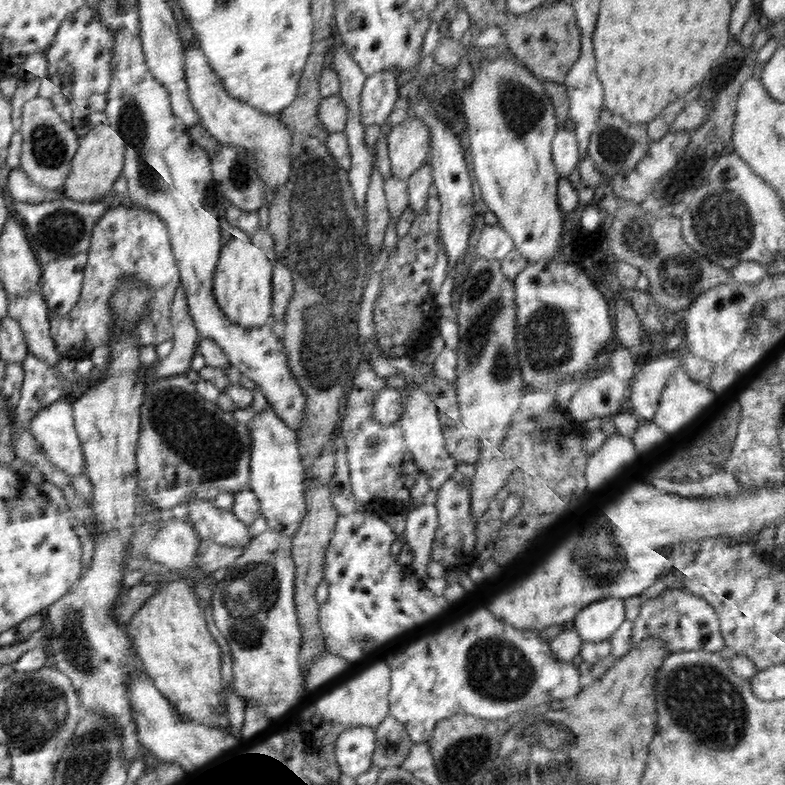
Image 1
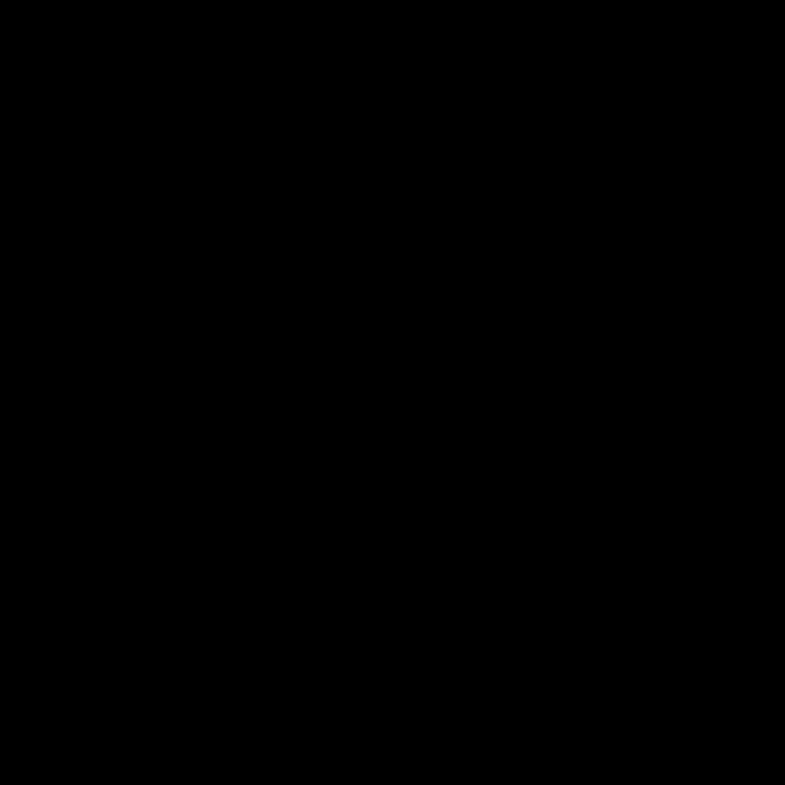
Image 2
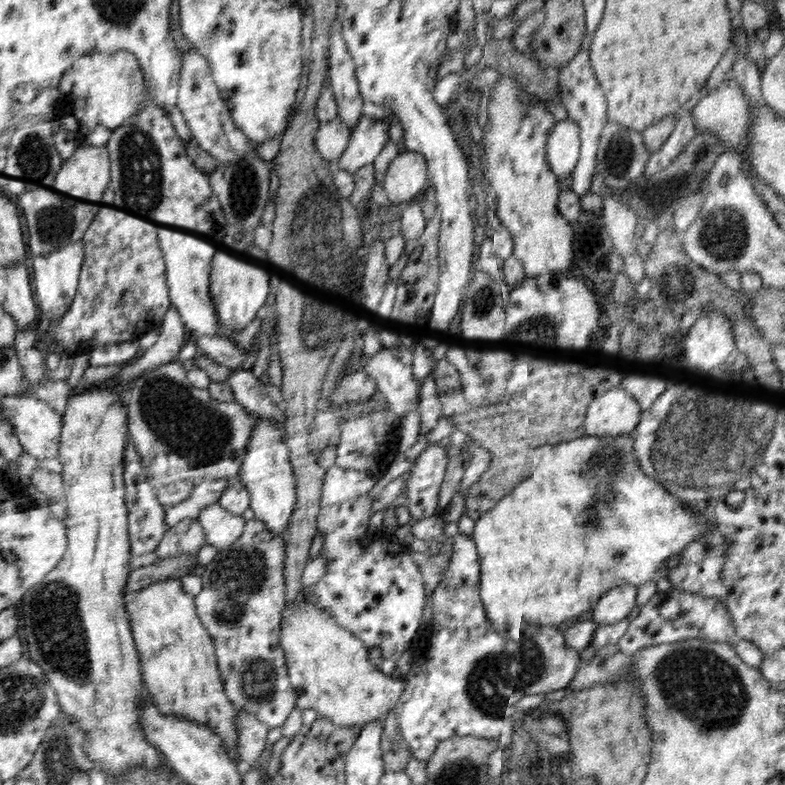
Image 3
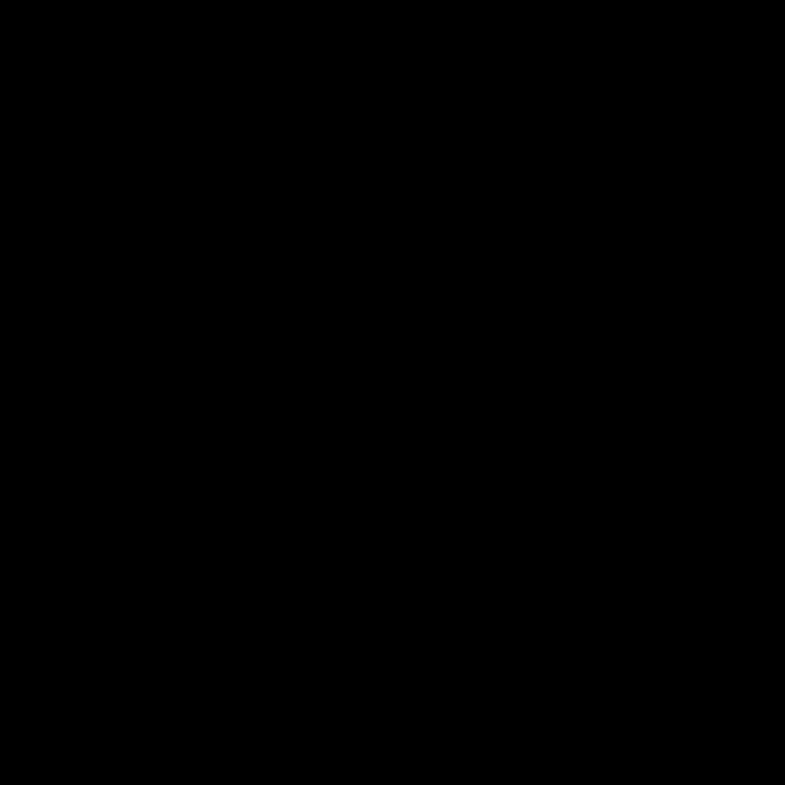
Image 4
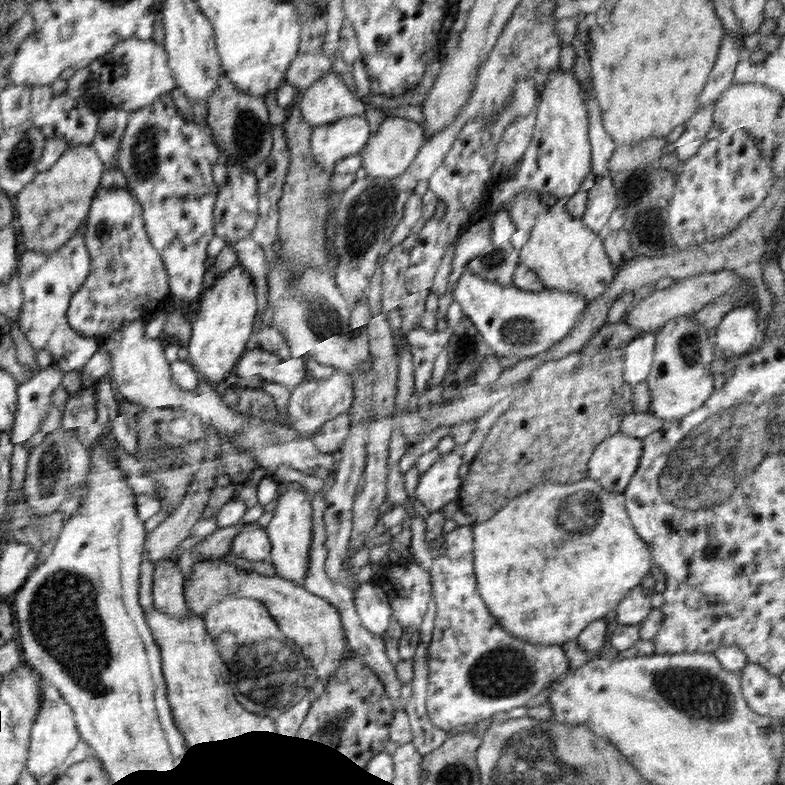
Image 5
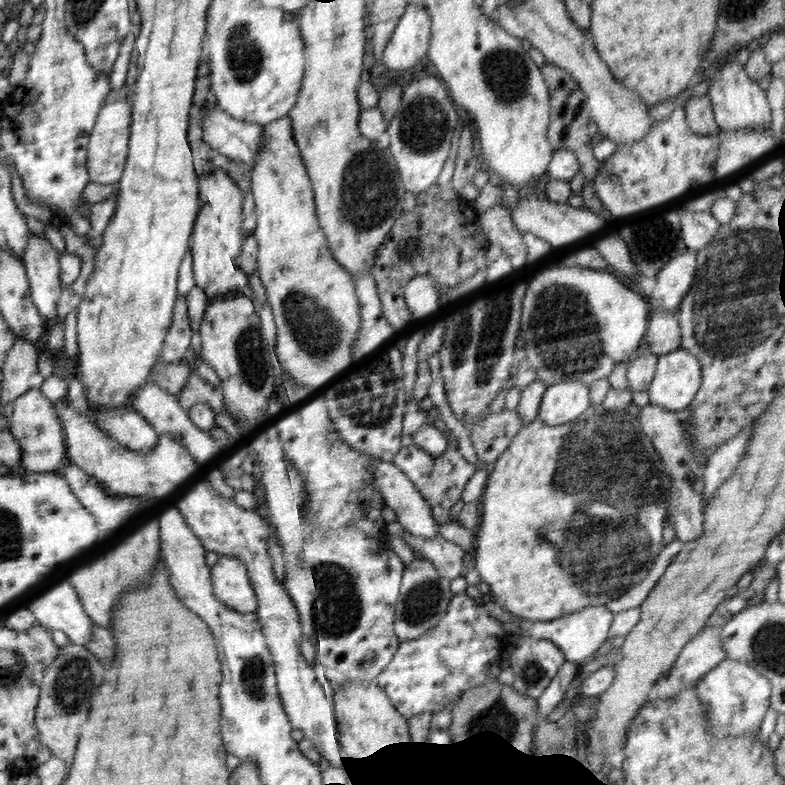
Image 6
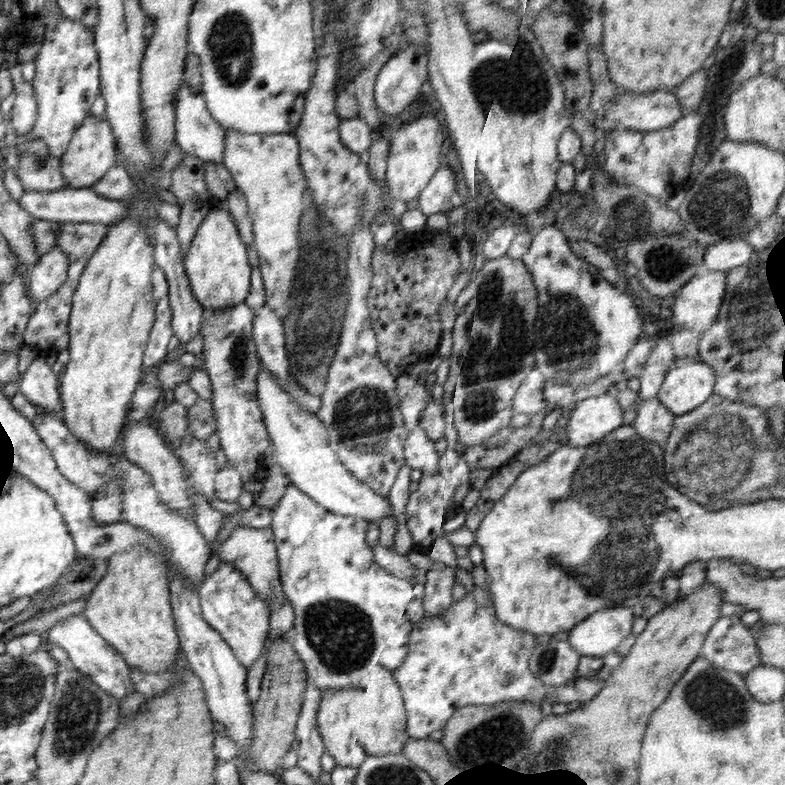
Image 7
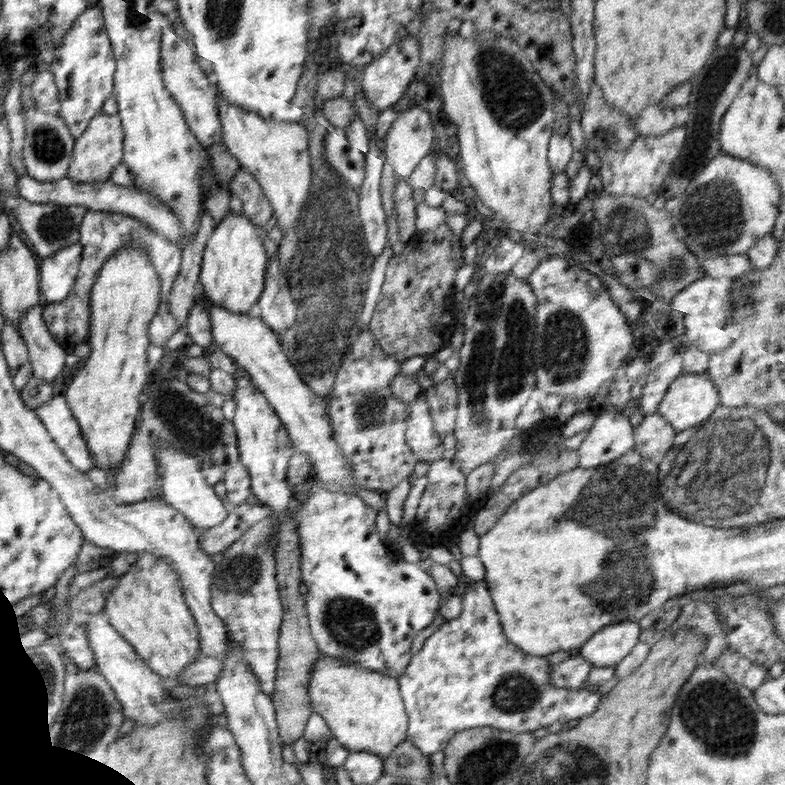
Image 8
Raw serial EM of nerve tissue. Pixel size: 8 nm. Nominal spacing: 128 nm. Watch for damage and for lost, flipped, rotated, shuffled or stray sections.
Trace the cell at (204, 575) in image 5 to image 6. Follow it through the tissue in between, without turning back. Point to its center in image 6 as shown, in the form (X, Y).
(371, 732)

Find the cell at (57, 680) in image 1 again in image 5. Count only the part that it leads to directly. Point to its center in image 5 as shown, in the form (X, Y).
(20, 698)

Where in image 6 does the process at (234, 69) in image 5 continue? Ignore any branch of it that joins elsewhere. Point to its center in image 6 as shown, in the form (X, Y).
(256, 58)

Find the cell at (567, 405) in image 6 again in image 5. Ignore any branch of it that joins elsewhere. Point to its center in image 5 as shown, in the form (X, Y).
(614, 462)

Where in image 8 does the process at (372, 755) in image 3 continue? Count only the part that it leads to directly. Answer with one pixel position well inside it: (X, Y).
(365, 768)

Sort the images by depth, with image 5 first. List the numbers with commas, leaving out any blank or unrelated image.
5, 3, 1, 8, 7, 6

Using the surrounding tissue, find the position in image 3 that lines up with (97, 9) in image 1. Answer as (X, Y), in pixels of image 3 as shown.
(101, 37)

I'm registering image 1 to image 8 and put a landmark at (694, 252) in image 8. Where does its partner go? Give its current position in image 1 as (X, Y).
(699, 257)

